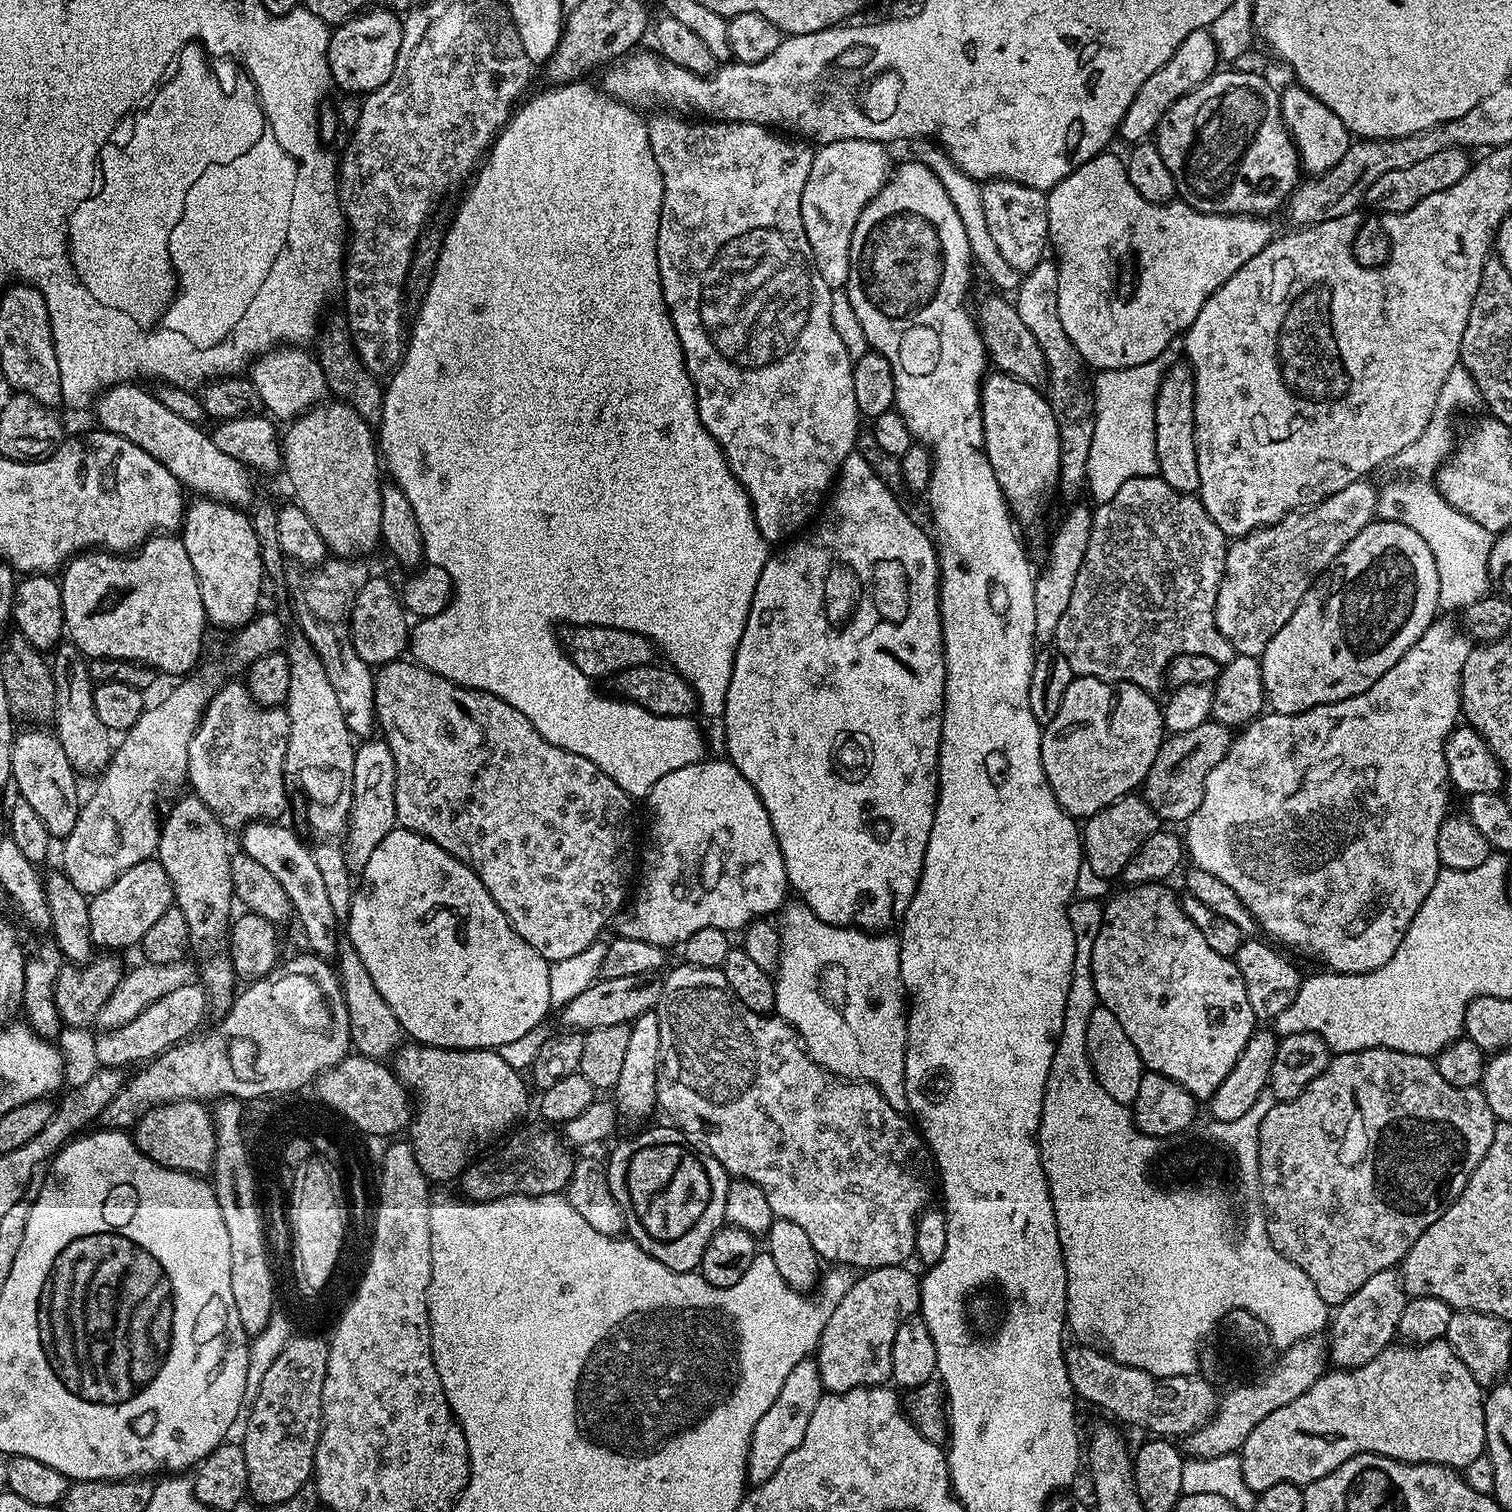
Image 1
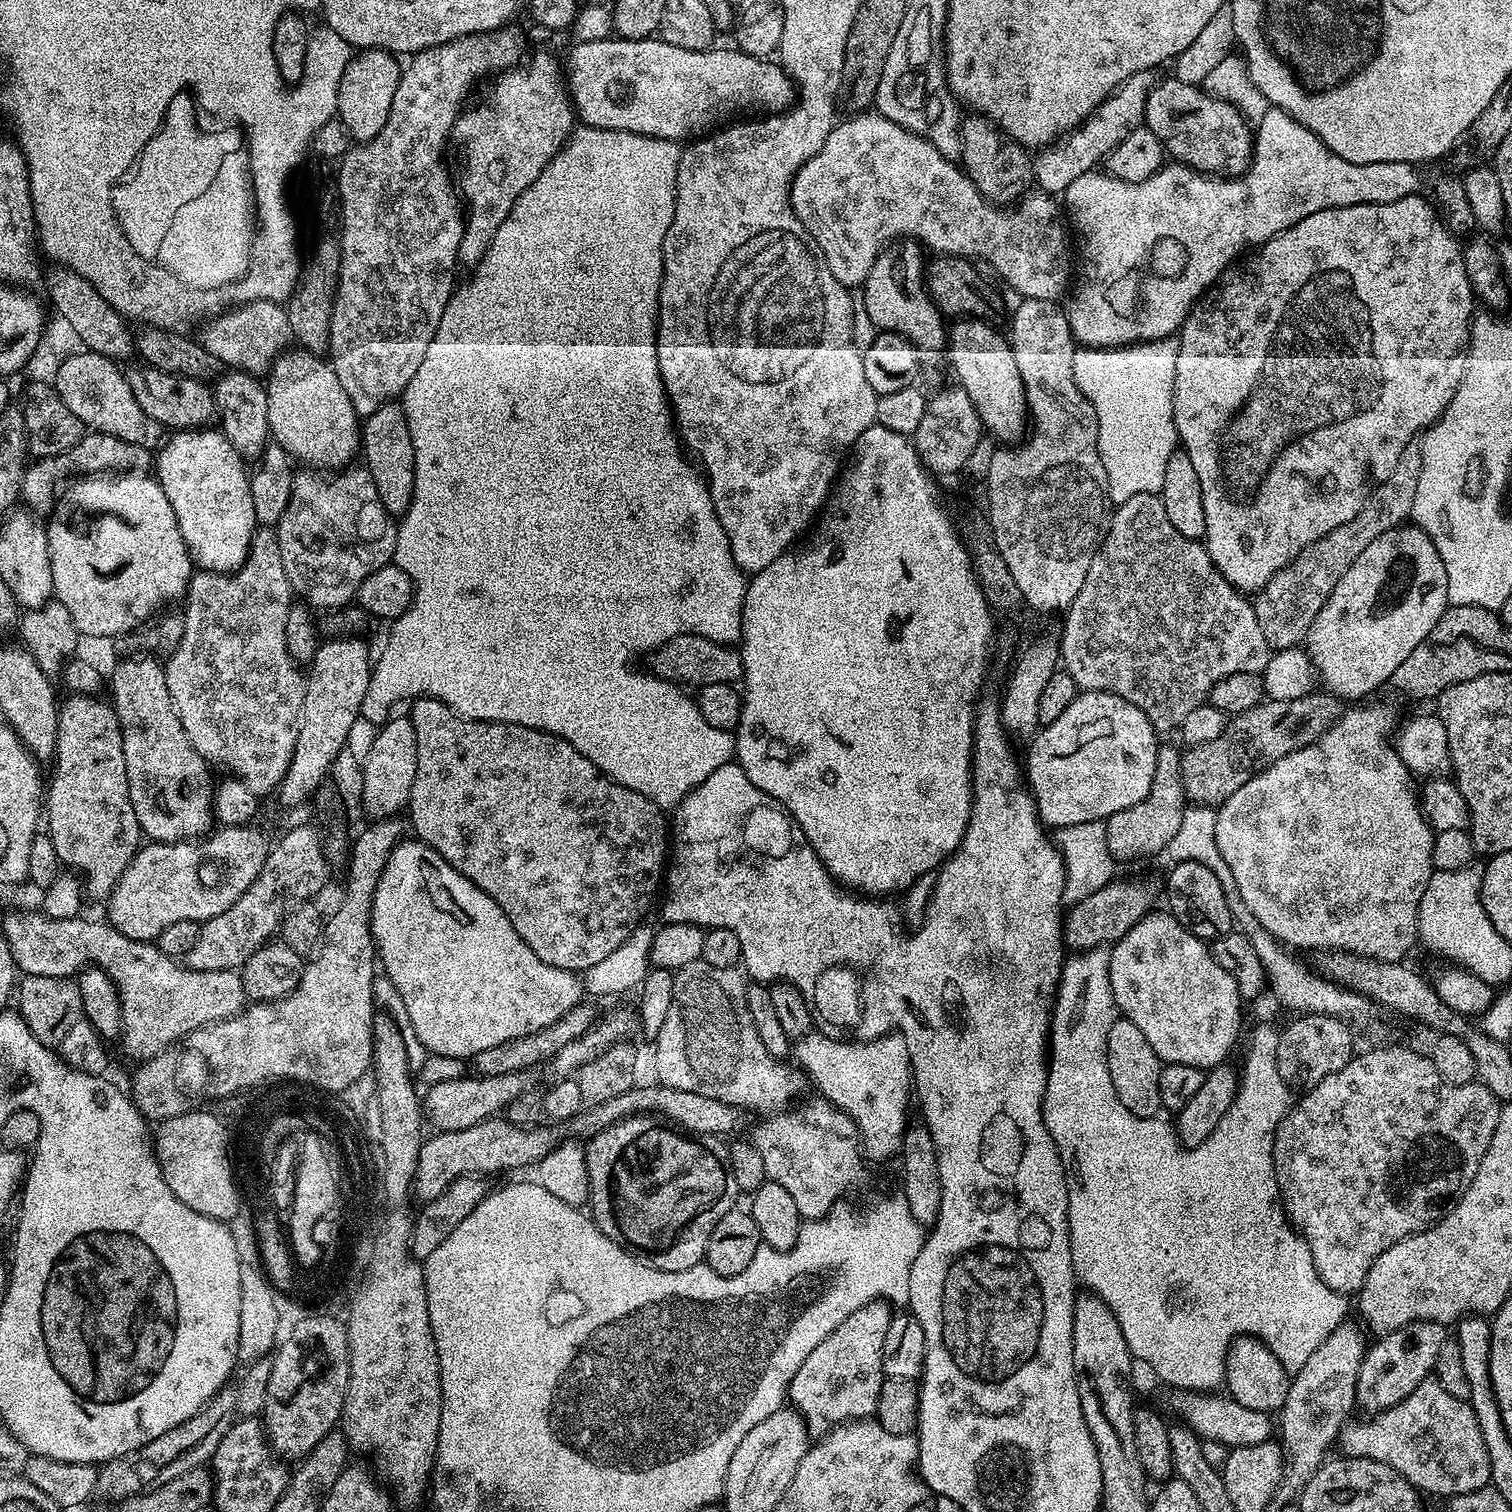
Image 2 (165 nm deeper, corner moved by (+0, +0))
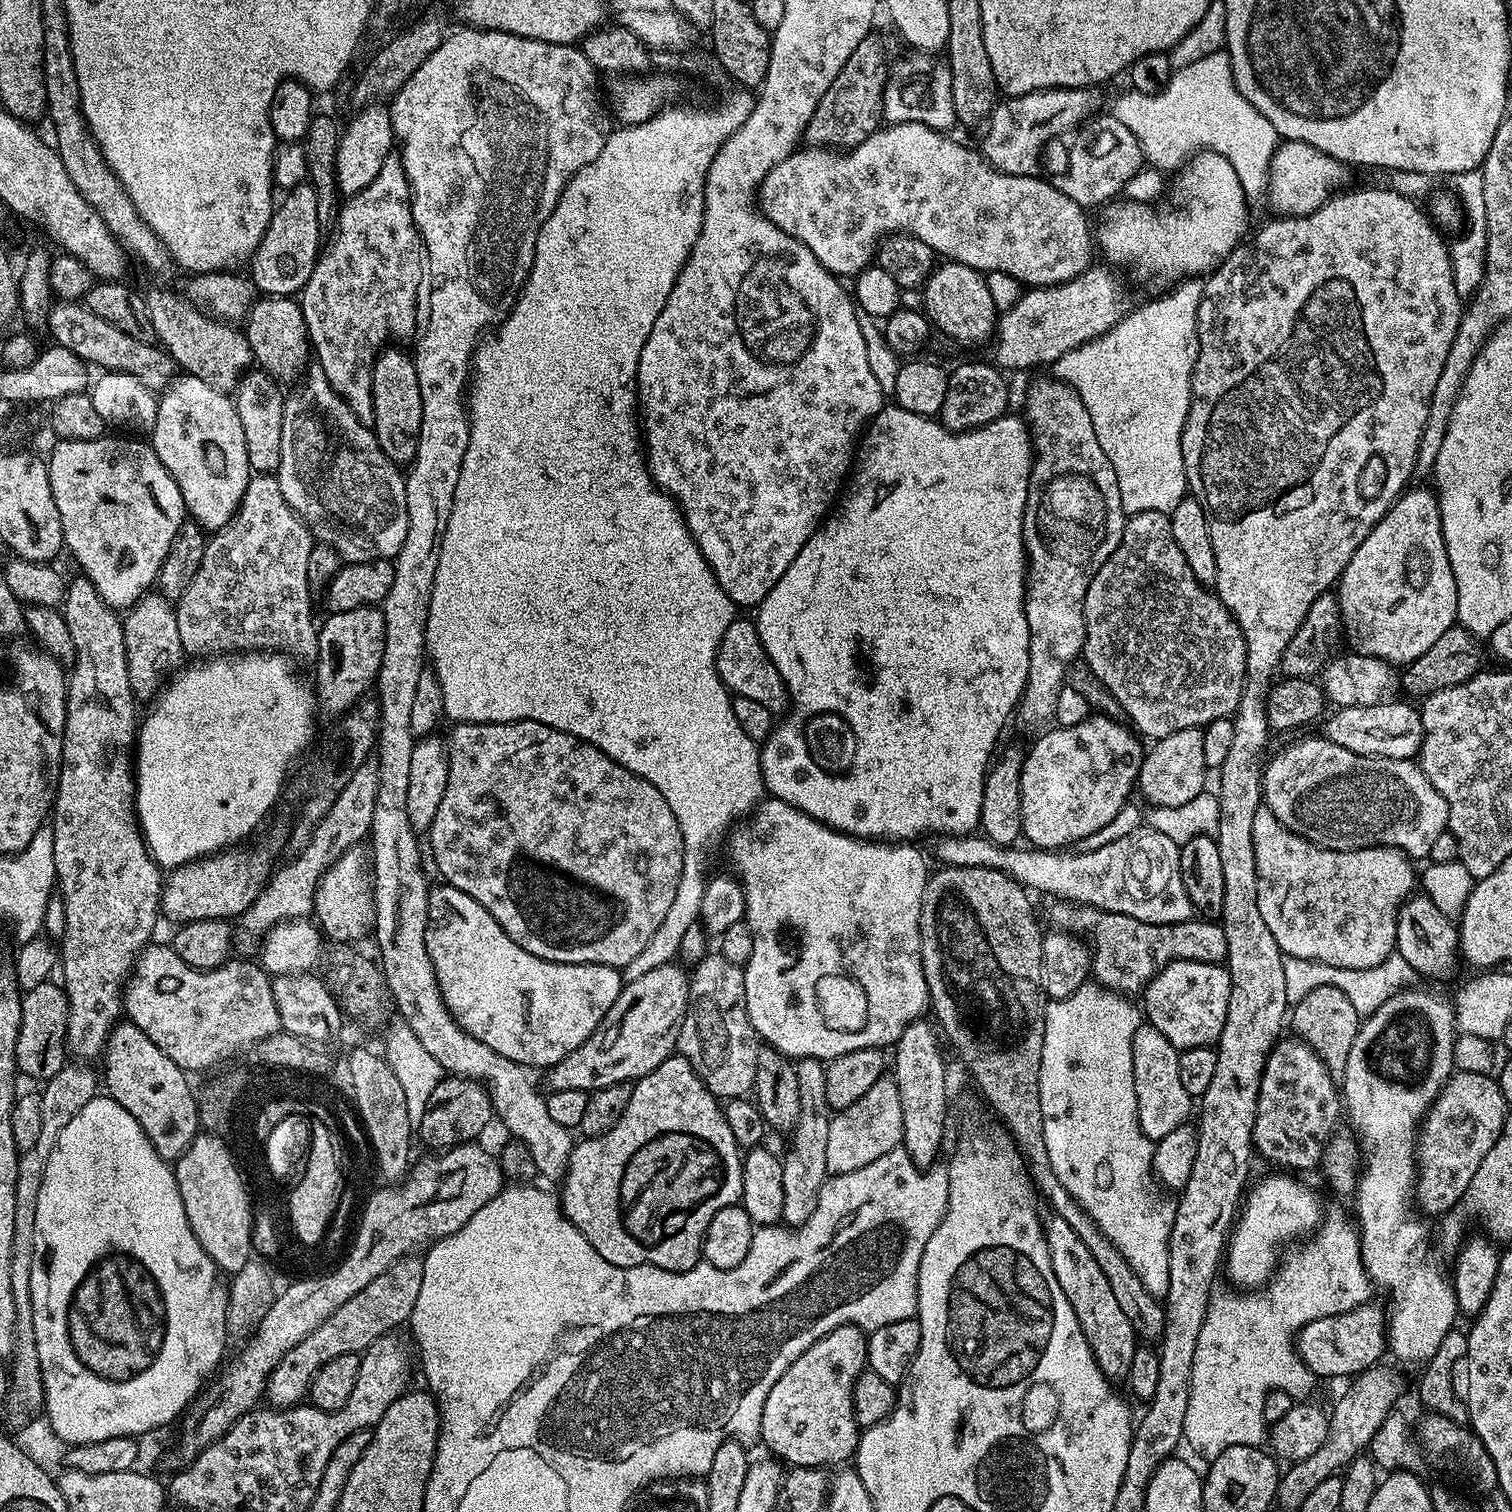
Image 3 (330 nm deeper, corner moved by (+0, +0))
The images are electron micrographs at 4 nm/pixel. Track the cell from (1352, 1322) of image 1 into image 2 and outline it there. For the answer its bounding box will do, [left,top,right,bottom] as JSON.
[1273,1323,1366,1505]

